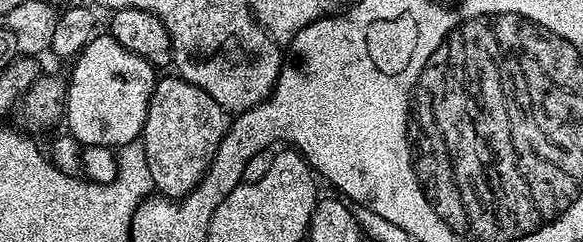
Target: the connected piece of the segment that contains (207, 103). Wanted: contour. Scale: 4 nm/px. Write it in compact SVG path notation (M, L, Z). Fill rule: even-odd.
M176 75L165 77L162 81L160 78L153 86L153 94L149 100L149 114L143 130L143 148L149 174L153 180L152 188L160 196L170 199L186 197L205 178L207 167L215 151L219 151L219 143L229 129L230 120L230 114L226 113L223 107L219 107L219 103L215 103L215 99L207 95L207 91L187 83Z

